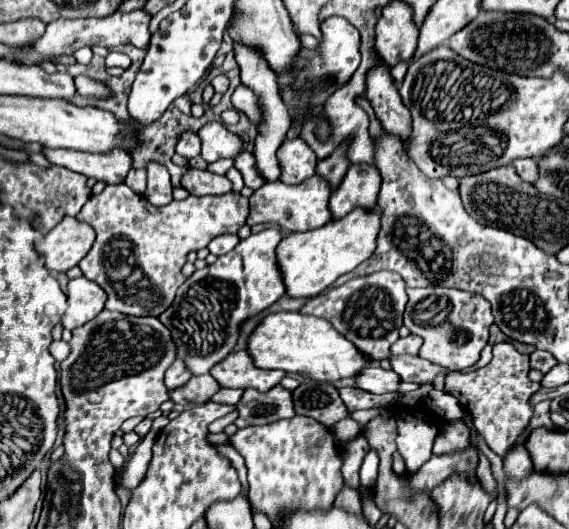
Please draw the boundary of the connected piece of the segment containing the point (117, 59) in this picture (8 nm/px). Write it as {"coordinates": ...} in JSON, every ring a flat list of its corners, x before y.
{"coordinates":[[109,52,109,54,107,54,107,58,105,58,105,64,107,64,107,66,121,66,121,68,129,68,131,60,129,60,125,54]]}

